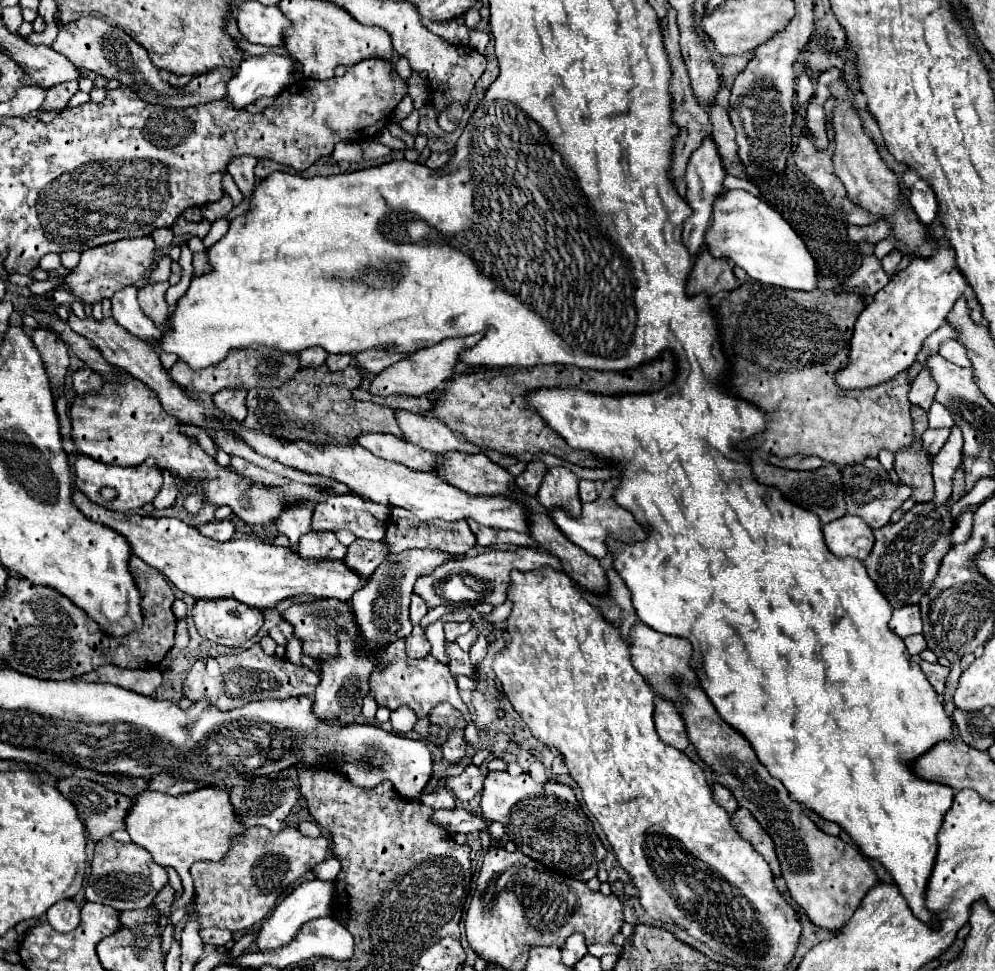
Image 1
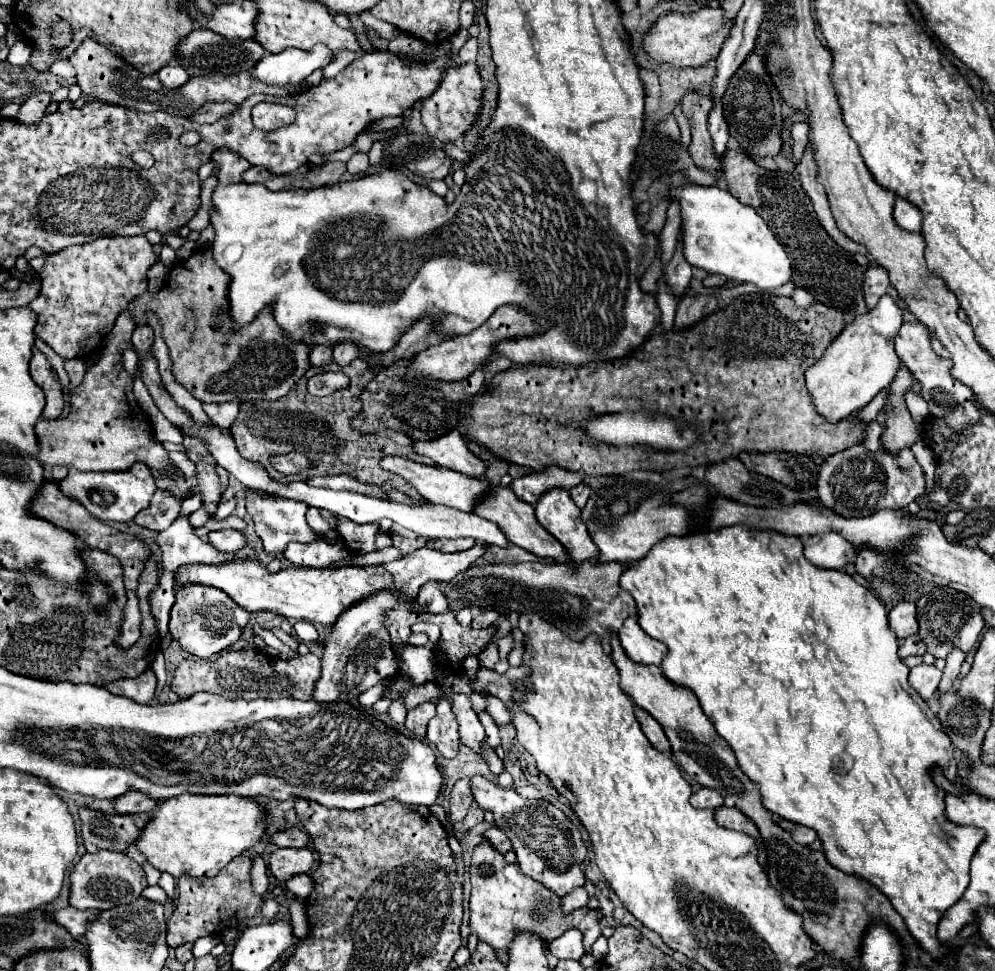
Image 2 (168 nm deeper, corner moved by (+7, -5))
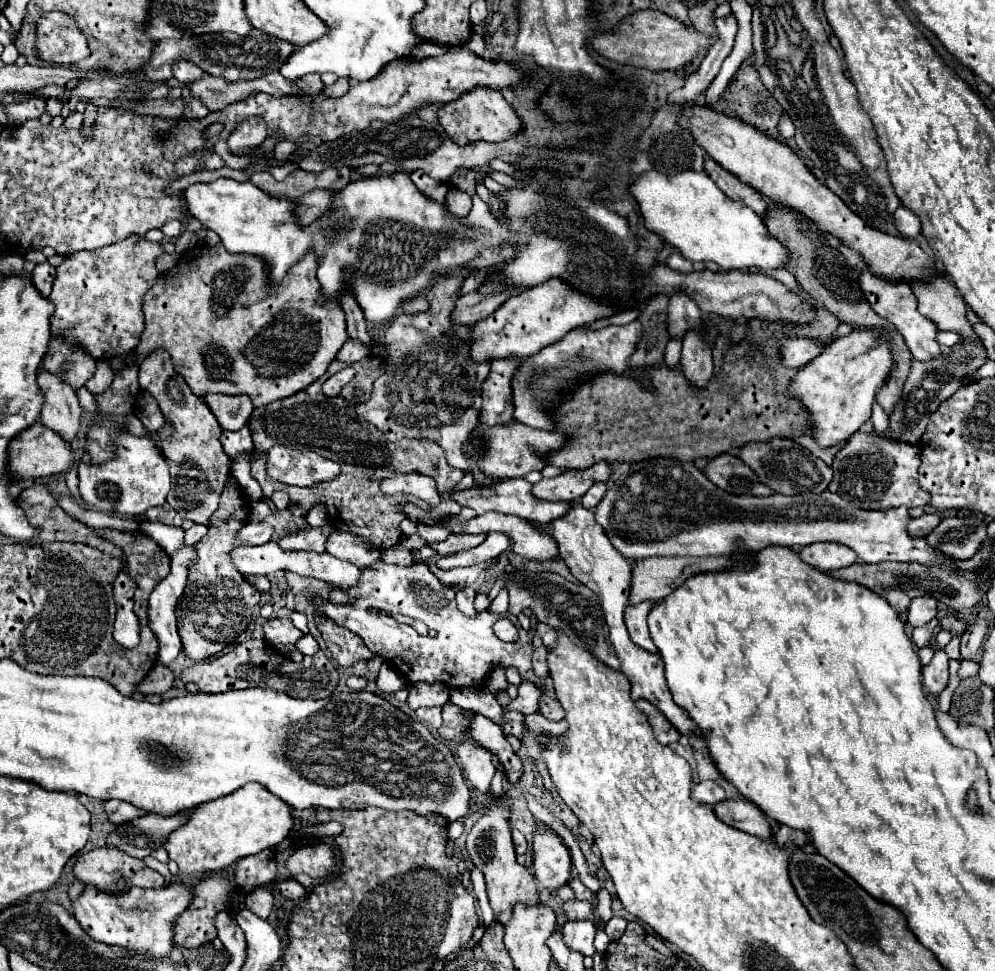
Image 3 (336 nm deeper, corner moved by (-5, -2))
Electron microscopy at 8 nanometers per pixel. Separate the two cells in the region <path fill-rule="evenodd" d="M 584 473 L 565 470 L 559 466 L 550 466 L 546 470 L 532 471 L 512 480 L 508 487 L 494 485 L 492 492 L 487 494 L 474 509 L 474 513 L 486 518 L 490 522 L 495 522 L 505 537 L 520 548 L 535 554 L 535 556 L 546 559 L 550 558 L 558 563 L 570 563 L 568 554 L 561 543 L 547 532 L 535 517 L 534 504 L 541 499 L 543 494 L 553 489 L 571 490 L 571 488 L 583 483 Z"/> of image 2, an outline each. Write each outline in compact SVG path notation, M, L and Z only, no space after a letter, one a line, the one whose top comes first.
M550 466L546 470L532 471L512 480L511 491L523 503L536 504L543 494L553 489L571 490L583 483L584 473L565 470L559 466Z
M494 485L492 492L487 494L474 509L474 513L486 518L490 522L495 522L505 537L520 548L535 554L535 556L546 559L550 558L558 563L570 563L568 554L561 543L554 538L550 532L547 532L535 517L534 505L523 503L520 498L517 498L511 488L501 485Z

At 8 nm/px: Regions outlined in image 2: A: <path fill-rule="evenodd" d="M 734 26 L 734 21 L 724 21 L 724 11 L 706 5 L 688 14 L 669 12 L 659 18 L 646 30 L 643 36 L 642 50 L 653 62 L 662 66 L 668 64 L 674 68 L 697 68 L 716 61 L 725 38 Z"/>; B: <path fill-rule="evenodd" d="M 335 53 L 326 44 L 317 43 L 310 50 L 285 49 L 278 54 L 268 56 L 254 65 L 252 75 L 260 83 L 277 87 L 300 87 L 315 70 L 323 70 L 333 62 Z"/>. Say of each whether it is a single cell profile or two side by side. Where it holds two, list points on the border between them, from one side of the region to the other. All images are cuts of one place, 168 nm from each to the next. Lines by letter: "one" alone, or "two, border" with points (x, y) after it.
A: one
B: one

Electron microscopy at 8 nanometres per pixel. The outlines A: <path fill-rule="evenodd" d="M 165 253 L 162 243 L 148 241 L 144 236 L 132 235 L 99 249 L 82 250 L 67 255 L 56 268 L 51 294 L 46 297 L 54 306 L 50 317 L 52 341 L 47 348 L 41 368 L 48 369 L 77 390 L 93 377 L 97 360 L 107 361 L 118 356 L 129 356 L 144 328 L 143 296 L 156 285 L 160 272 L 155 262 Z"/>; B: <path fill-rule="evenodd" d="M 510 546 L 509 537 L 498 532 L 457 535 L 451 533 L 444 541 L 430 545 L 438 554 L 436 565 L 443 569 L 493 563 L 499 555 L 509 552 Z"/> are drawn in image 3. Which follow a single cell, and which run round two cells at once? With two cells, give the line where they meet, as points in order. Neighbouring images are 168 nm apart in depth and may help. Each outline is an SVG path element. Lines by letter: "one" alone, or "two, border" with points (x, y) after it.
A: two, border (52, 340), (61, 339), (69, 344), (80, 346), (96, 360)
B: two, border (486, 534), (485, 538), (475, 546), (438, 556)

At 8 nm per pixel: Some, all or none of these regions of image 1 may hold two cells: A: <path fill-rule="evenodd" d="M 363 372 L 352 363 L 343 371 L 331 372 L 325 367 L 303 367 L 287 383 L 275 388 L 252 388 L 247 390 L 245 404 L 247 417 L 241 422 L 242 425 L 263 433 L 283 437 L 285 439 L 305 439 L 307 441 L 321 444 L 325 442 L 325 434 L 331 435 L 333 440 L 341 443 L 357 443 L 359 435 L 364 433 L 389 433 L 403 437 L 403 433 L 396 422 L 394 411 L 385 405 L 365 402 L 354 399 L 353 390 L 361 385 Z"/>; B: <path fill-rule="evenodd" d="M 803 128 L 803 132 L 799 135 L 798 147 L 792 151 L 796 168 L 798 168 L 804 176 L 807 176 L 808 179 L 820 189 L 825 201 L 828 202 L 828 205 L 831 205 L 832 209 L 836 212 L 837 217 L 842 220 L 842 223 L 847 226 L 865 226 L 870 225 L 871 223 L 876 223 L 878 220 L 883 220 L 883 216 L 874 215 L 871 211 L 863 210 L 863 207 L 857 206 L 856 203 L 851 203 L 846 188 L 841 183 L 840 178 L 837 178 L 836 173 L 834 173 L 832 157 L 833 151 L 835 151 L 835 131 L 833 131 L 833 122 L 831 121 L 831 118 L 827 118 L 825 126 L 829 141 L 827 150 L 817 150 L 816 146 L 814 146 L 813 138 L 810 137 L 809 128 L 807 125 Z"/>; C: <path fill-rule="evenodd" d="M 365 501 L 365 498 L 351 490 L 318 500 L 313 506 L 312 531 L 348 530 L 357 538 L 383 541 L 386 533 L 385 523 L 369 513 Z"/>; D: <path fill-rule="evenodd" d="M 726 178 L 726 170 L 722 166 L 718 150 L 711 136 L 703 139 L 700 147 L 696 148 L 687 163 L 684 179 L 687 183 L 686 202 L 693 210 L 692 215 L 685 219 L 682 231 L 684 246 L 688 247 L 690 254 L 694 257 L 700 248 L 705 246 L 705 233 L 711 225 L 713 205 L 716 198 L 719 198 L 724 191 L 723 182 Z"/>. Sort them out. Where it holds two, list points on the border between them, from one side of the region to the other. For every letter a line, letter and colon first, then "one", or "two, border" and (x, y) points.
A: one
B: one
C: one
D: one

